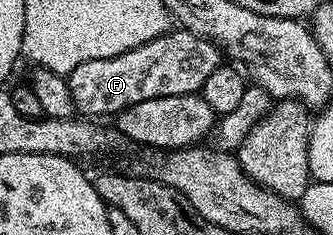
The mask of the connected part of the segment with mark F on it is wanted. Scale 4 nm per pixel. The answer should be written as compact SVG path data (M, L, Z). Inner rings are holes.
M171 28L159 38L148 40L148 44L140 44L140 48L120 52L120 56L76 64L76 68L69 70L66 83L72 92L75 111L102 120L105 114L116 116L124 108L144 104L144 100L197 94L204 80L223 62L223 53L213 42L196 36L191 30Z

